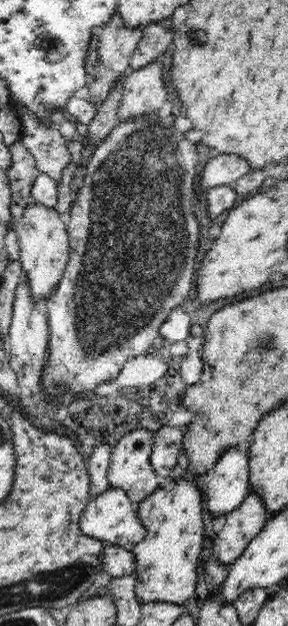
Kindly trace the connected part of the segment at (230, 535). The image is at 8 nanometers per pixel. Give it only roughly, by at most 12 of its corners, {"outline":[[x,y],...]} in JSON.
{"outline":[[250,493],[226,517],[209,552],[232,565],[269,519]]}

